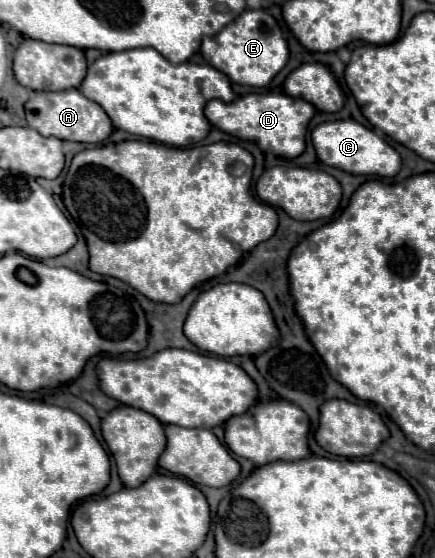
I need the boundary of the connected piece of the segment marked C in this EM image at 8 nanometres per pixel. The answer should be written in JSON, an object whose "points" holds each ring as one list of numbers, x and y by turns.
{"points":[[329,121,321,123,311,131,311,141,315,145,317,157,321,163,343,169,353,175,377,175,377,177,395,177,401,167,399,153,385,143,375,131,363,127,361,123,347,121]]}

